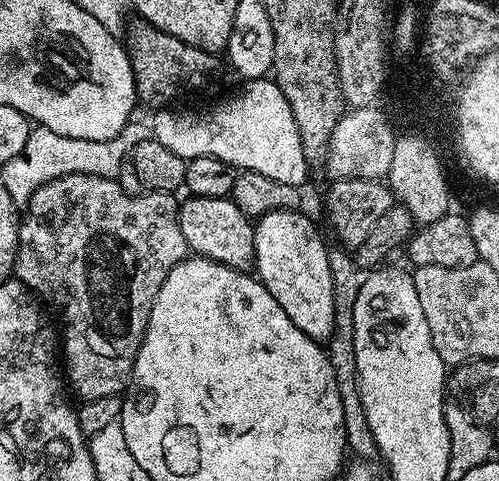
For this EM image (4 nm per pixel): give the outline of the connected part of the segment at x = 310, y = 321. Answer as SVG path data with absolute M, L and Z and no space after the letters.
M281 208L257 217L253 225L255 260L253 271L262 285L280 302L280 310L308 338L325 342L332 334L334 303L332 302L332 272L328 267L331 249L322 241L318 228L302 210Z

